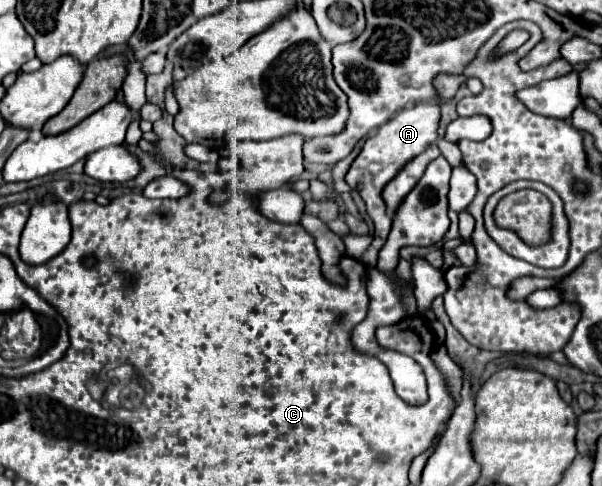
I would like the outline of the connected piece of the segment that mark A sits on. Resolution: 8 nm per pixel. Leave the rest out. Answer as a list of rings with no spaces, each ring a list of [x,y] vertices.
[[[432,99],[428,103],[420,103],[420,105],[414,105],[412,109],[400,111],[392,121],[382,125],[376,135],[366,139],[360,155],[354,159],[354,163],[350,165],[350,171],[346,173],[346,183],[350,185],[350,189],[360,193],[360,197],[364,199],[364,203],[368,207],[368,215],[374,221],[375,231],[372,245],[361,257],[361,261],[368,265],[368,268],[376,266],[380,245],[386,243],[388,233],[390,233],[390,223],[392,223],[392,219],[386,215],[386,207],[382,201],[384,185],[408,161],[412,161],[416,155],[420,155],[432,143],[438,143],[438,147],[442,149],[442,155],[450,161],[452,167],[456,167],[456,163],[462,163],[462,155],[460,155],[458,145],[450,145],[438,137],[438,123],[440,123],[440,99]]]

